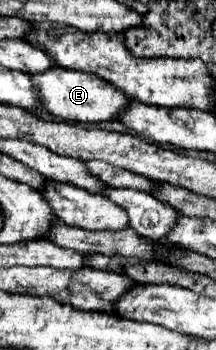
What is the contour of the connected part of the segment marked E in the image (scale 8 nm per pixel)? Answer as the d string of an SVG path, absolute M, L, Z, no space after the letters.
M56 66L56 68L50 68L48 72L30 76L30 80L38 90L42 108L62 120L84 122L84 124L106 122L106 120L116 120L116 116L126 108L124 92L116 90L112 84L108 84L106 80L100 80L92 74L72 72L72 70Z

